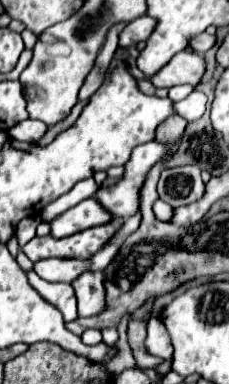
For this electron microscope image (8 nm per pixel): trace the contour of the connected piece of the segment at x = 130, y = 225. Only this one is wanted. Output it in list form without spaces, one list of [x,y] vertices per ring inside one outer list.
[[[136,213],[136,215],[132,215],[132,217],[128,217],[126,221],[124,221],[124,225],[122,225],[122,229],[120,229],[120,233],[114,237],[114,239],[118,239],[118,237],[126,237],[126,235],[130,235],[130,233],[134,233],[136,229],[138,229],[138,225],[140,225],[140,213]]]

